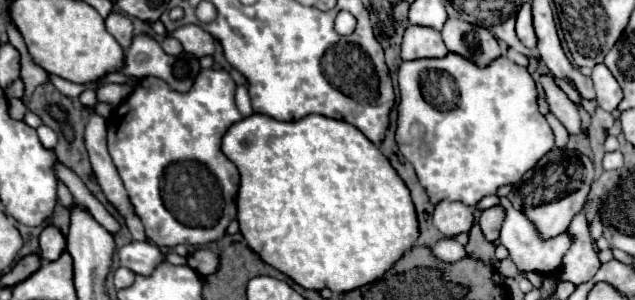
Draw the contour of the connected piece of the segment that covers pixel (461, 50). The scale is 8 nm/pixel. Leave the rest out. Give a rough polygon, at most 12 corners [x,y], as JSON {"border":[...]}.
{"border":[[446,20],[450,52],[486,66],[502,54],[486,28]]}

